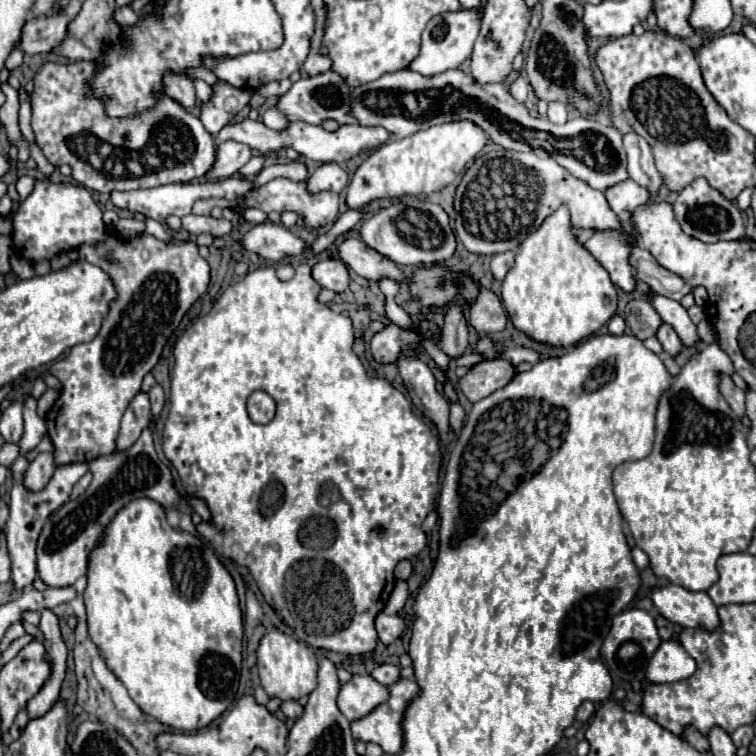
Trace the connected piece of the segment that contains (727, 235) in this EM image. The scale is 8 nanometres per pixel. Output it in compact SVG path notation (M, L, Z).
M695 179L689 187L685 187L679 193L675 201L675 219L689 237L699 239L703 243L717 243L717 241L731 241L745 237L741 211L733 205L733 201L727 201L719 191L709 187L705 179Z

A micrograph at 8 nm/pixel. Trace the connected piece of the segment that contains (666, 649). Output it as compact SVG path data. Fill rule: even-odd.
M663 641L649 661L645 681L649 683L677 683L695 673L693 657L681 647L679 641Z

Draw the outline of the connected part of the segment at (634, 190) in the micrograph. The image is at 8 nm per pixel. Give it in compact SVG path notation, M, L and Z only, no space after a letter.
M627 179L625 183L617 183L617 187L609 187L609 191L605 191L605 197L613 213L619 219L623 219L623 217L629 217L639 205L647 203L649 191L645 191L643 187L637 187L637 183Z

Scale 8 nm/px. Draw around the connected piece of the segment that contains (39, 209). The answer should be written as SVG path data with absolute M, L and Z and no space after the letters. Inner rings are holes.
M37 181L33 193L19 203L13 219L13 249L17 255L37 263L41 259L53 259L61 251L77 249L83 243L97 243L105 233L101 209L85 187Z

